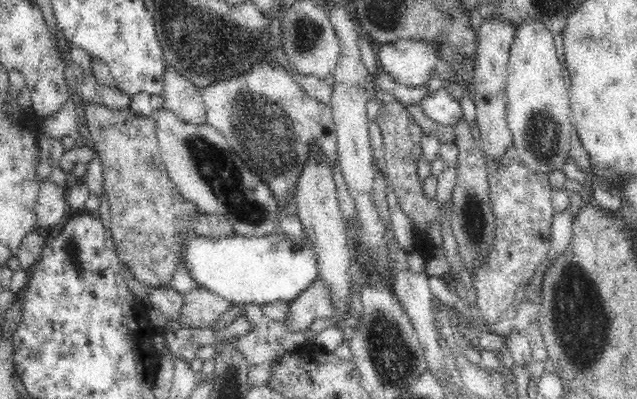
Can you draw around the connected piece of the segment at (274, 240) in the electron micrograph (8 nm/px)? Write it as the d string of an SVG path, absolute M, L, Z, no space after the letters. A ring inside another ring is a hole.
M187 230L187 233L184 233L183 231L181 242L183 242L183 245L181 245L181 265L185 264L185 271L195 279L195 283L197 283L198 287L208 289L211 293L224 297L227 301L233 303L233 305L245 306L247 304L257 304L262 306L263 309L266 309L269 303L277 303L277 301L290 304L297 299L298 295L301 295L305 289L320 277L316 253L314 247L310 244L310 241L308 241L306 234L301 235L301 237L291 237L290 235L279 231L277 234L271 234L265 237L243 237L235 235L227 235L227 237L203 237L202 235L197 235L197 233L192 230Z

